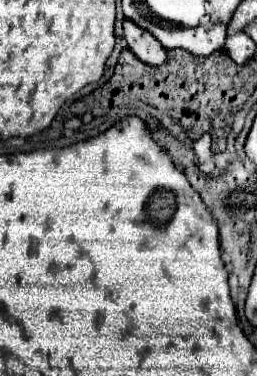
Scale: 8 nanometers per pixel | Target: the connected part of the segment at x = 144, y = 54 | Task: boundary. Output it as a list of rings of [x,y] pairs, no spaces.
[[[129,19],[123,21],[123,29],[125,29],[127,45],[137,59],[141,59],[147,65],[163,65],[167,61],[165,49],[159,45],[159,41],[149,31],[137,27]]]

